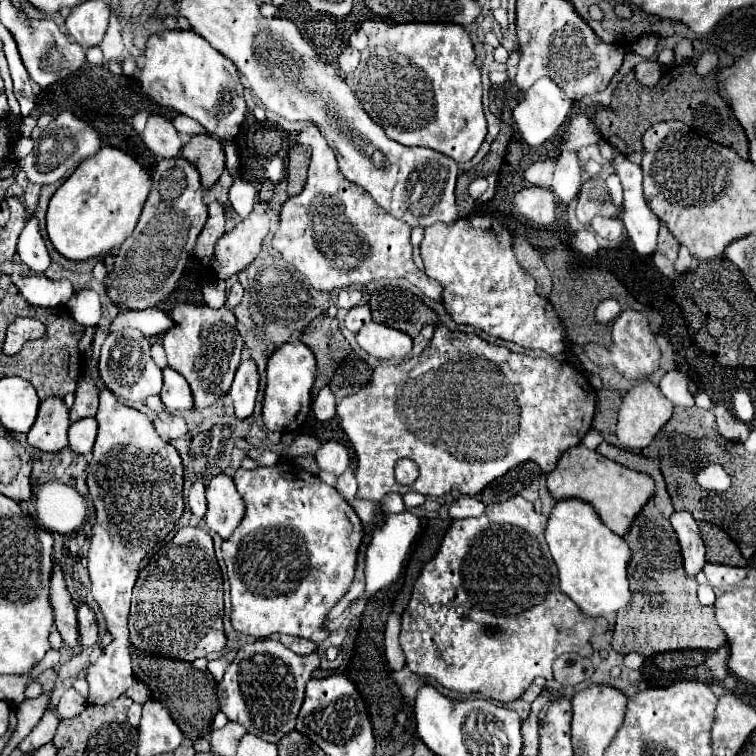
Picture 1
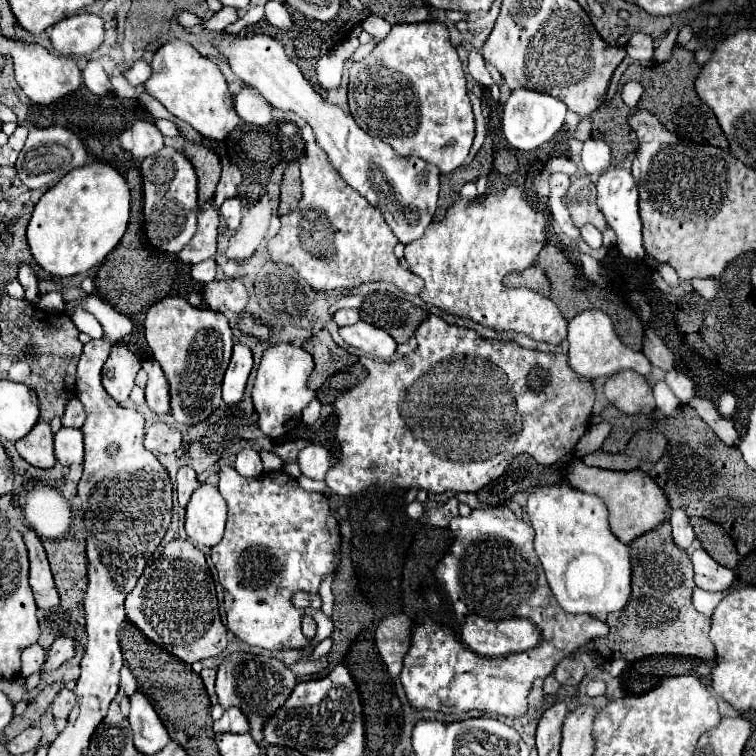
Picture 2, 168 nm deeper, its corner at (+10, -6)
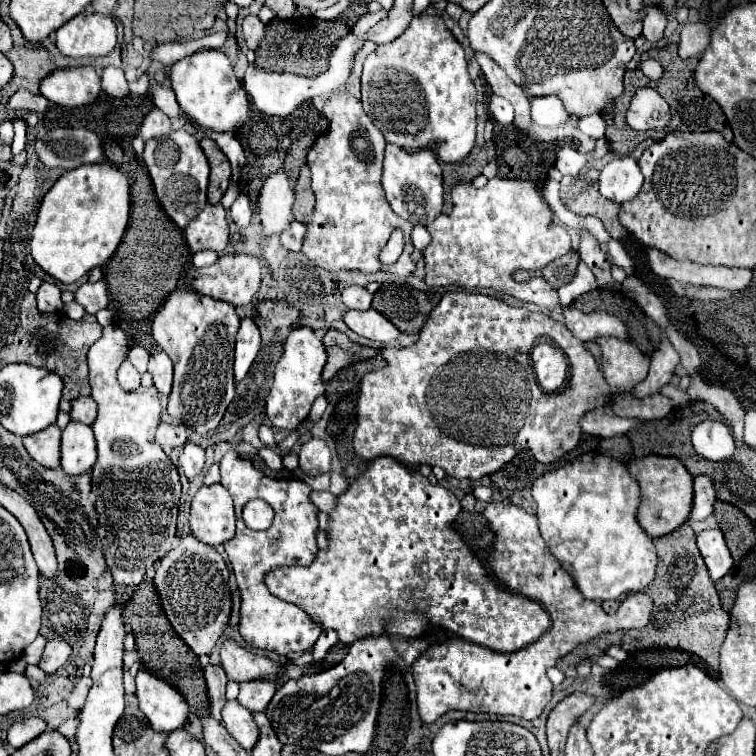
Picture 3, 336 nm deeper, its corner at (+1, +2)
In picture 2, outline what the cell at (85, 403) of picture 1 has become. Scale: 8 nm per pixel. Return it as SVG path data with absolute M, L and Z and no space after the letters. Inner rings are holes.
M72 397L68 401L68 405L66 405L66 413L62 417L62 425L64 427L76 427L76 429L80 429L84 425L84 419L86 419L84 405L76 397Z

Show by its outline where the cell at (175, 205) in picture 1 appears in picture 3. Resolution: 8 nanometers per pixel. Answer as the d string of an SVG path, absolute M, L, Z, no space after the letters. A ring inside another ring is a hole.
M185 129L171 131L165 137L145 143L143 161L149 169L149 177L153 181L159 205L181 229L185 229L207 205L209 163L203 149L199 147L199 141Z

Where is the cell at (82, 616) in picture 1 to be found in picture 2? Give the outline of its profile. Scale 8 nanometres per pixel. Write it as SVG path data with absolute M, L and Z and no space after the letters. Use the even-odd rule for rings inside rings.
M56 639L50 645L50 651L46 655L46 661L42 665L42 671L56 671L58 667L62 667L66 661L70 661L74 657L74 639Z

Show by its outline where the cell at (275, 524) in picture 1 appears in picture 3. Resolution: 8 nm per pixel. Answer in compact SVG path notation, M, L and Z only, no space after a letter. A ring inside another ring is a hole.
M227 451L219 463L221 485L231 493L235 501L237 533L233 539L225 541L225 551L233 565L239 593L241 593L241 637L259 649L269 649L279 655L289 655L297 651L309 651L319 635L321 625L313 621L303 609L293 603L281 601L265 585L267 573L277 567L307 567L317 557L317 507L311 501L311 487L299 479L271 479L253 467L249 459L243 459L237 451ZM251 499L263 499L271 503L275 511L273 525L267 531L253 531L241 519L241 509Z

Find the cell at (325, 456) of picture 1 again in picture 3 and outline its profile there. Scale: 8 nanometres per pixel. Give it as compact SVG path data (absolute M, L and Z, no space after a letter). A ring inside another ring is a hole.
M309 439L307 443L301 445L299 451L299 467L307 475L321 475L329 473L331 469L331 451L323 439Z

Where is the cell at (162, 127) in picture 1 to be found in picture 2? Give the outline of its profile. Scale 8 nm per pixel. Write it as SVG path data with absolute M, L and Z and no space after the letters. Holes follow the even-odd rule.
M136 121L132 125L132 133L134 133L132 155L138 159L150 157L164 147L164 137L152 121Z

